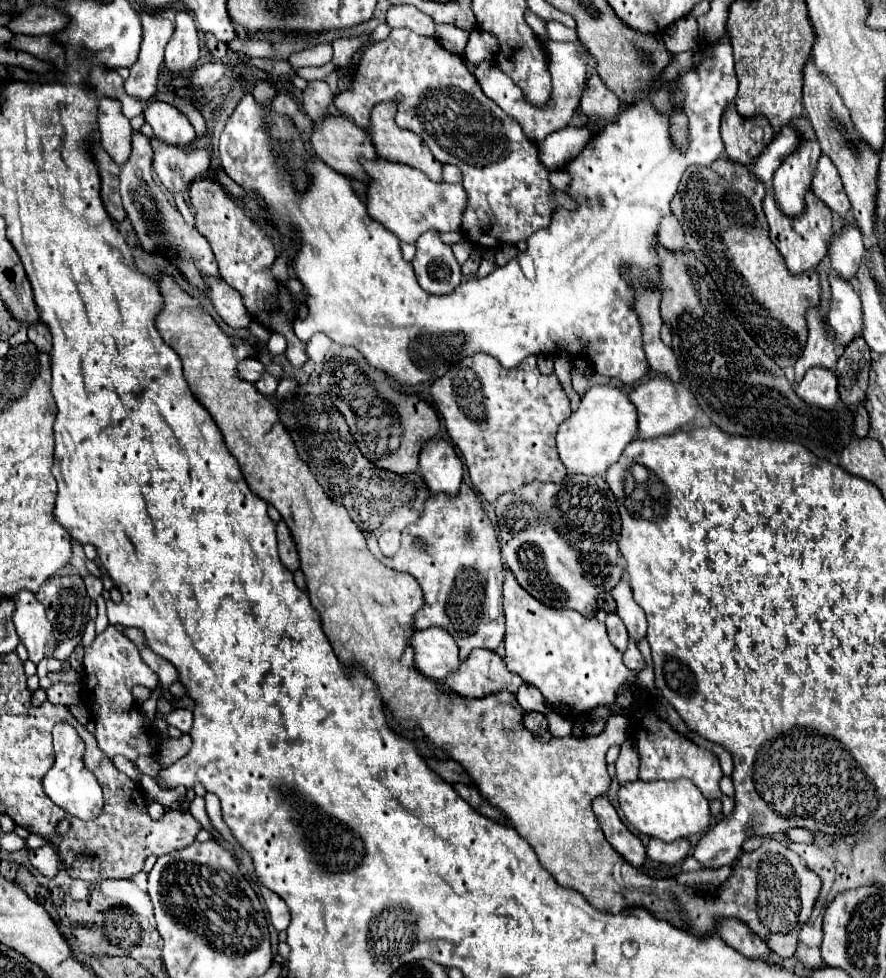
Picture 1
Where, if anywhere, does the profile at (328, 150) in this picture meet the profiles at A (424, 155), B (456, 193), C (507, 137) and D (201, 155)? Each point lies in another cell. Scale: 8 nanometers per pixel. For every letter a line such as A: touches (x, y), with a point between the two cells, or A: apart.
A: touches (371, 143)
B: touches (363, 167)
C: touches (353, 122)
D: apart

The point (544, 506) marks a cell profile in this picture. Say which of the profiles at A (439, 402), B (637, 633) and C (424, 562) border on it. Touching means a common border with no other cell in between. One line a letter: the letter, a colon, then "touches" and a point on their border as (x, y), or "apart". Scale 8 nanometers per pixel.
A: touches (525, 484)
B: touches (616, 584)
C: touches (498, 543)

